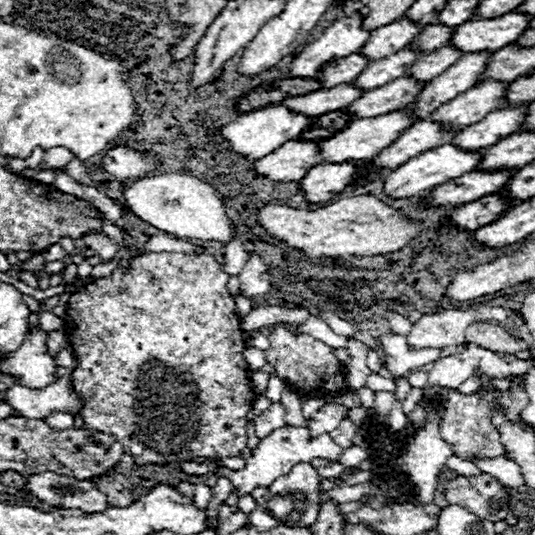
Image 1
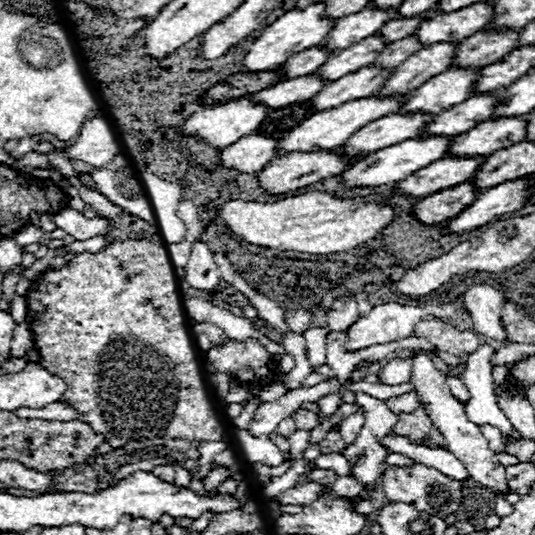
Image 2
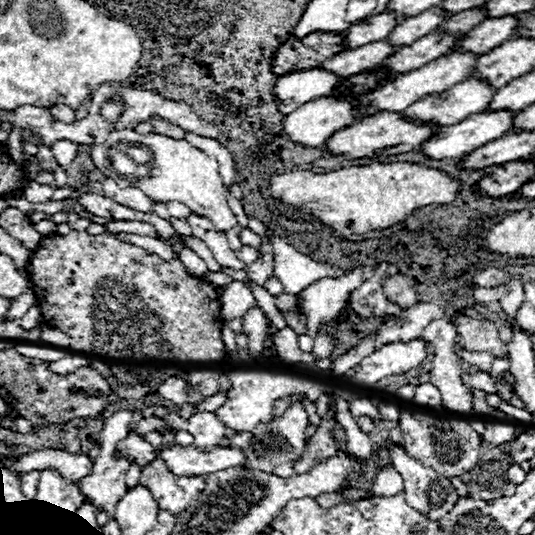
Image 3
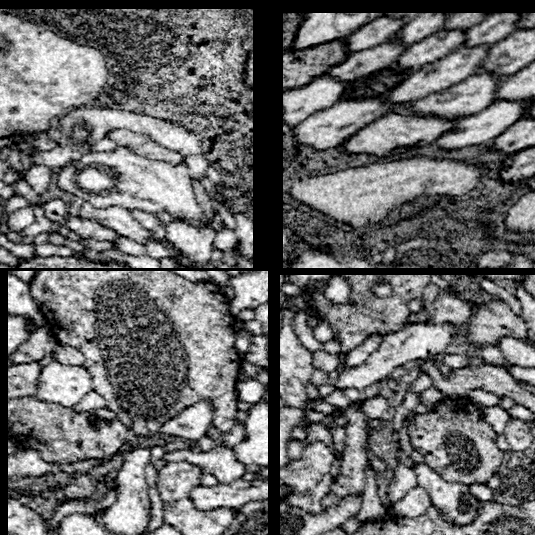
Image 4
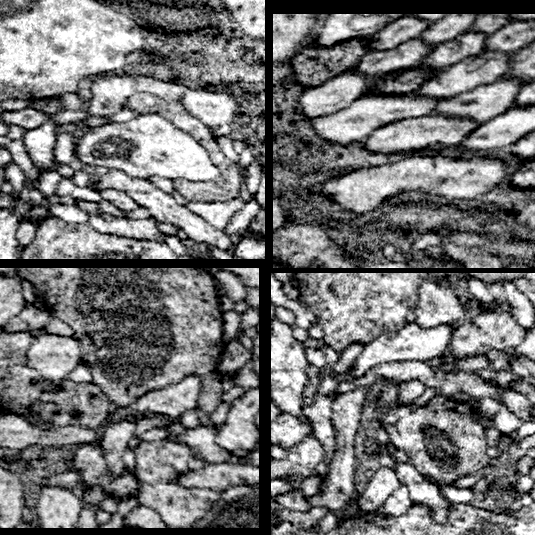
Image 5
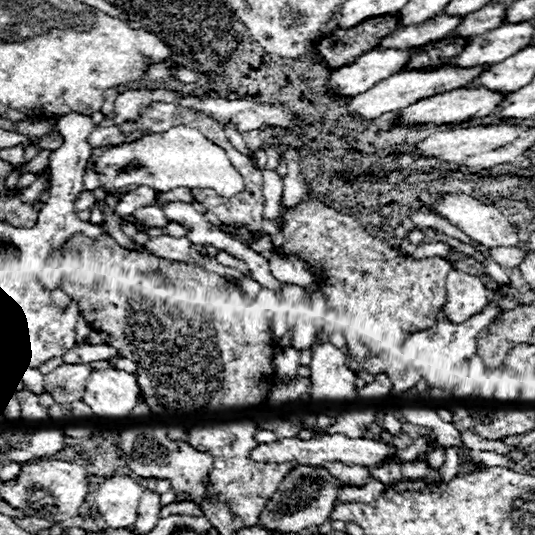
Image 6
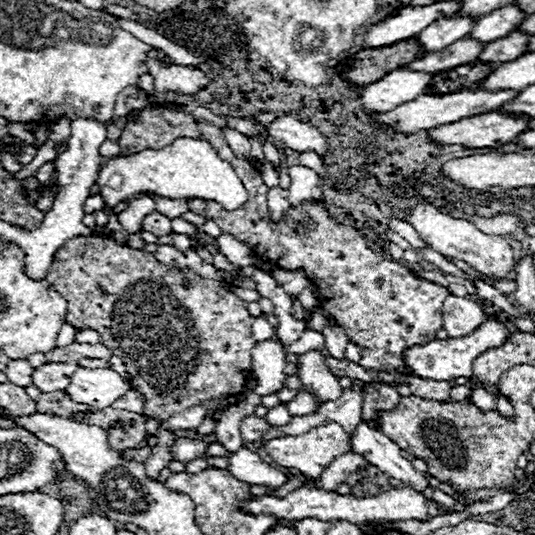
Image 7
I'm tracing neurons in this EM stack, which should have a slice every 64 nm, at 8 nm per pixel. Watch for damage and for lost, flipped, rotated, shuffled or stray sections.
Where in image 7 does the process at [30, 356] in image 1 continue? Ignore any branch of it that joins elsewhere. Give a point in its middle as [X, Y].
[78, 168]

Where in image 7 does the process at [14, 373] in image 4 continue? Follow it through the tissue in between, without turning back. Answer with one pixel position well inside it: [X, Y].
[52, 377]

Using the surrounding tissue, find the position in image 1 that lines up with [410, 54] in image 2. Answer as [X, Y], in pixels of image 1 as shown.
[456, 58]

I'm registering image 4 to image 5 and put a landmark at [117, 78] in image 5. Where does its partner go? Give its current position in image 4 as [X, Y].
[88, 110]

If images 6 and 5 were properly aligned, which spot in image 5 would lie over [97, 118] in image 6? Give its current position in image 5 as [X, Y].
[74, 99]

